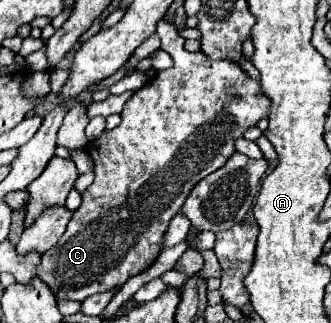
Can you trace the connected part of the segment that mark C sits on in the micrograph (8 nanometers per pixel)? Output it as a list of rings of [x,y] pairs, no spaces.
[[[164,19],[158,23],[156,35],[162,41],[162,49],[174,59],[174,67],[160,71],[126,101],[118,127],[104,131],[88,143],[96,179],[82,193],[82,205],[74,211],[66,233],[56,247],[44,253],[38,267],[38,277],[52,293],[62,293],[62,299],[84,301],[90,295],[120,289],[130,277],[148,269],[162,249],[170,219],[182,209],[192,187],[234,155],[236,137],[242,137],[248,127],[268,117],[268,99],[262,93],[260,81],[250,79],[236,63],[226,59],[214,61],[200,51],[188,53],[176,25]]]

